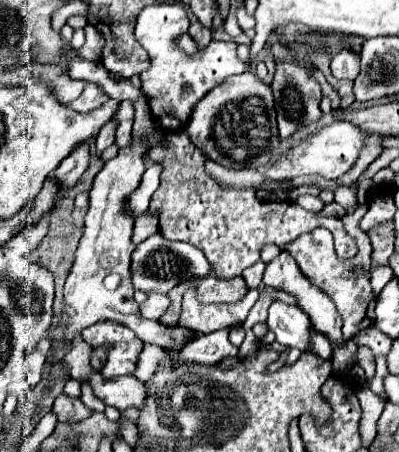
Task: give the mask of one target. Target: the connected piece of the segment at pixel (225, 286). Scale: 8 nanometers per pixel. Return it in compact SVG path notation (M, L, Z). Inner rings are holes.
M216 273L206 275L202 281L194 281L198 287L198 295L206 297L206 301L226 301L226 303L236 303L240 301L246 293L248 287L242 277L234 279L218 279Z

